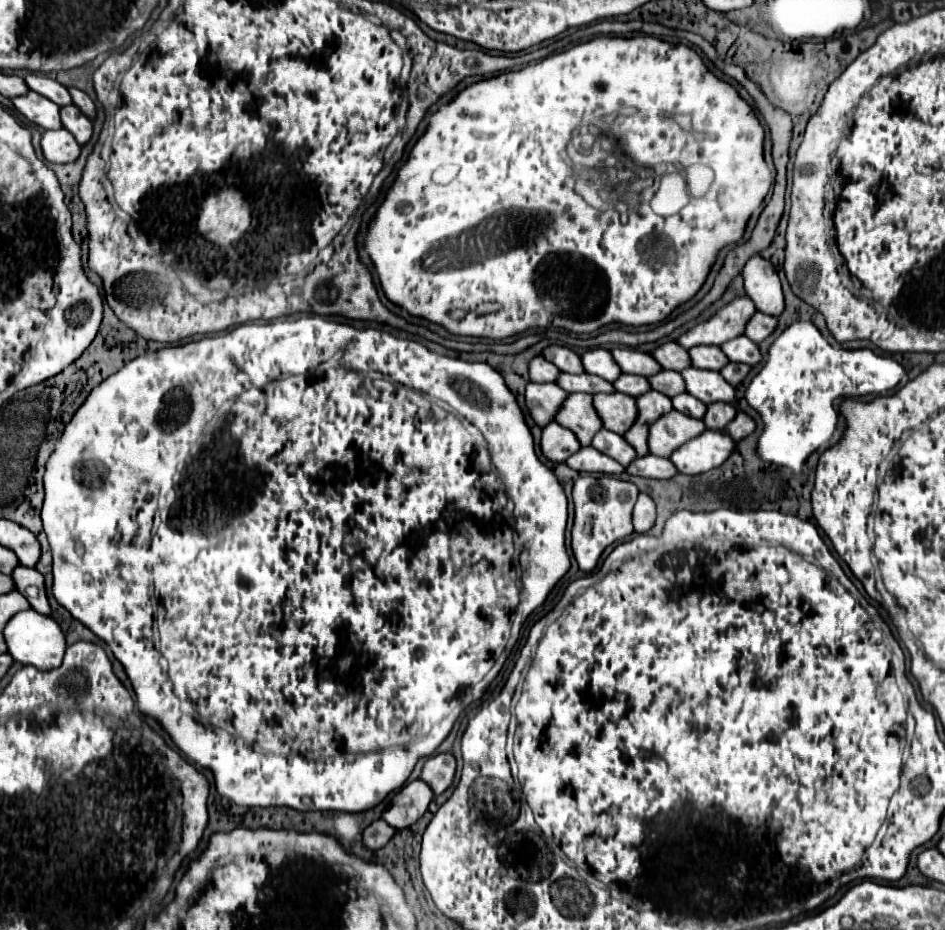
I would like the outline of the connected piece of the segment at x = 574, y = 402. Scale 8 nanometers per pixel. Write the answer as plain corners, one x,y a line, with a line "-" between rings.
570,393
556,411
554,421
574,431
582,445
590,445
592,437
602,427
600,417
596,417
596,409
592,407
592,395
588,393

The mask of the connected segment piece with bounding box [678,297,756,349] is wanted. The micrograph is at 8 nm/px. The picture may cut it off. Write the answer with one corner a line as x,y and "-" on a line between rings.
736,297
728,305
720,307
708,321
696,323
692,329
680,335
678,345
684,349
696,345
722,345
724,341
744,333
744,325
754,311
756,307
748,297

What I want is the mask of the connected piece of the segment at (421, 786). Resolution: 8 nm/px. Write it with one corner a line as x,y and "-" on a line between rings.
412,781
392,797
392,803
382,813
382,819
394,829
410,827
426,813
432,797
432,789
424,781

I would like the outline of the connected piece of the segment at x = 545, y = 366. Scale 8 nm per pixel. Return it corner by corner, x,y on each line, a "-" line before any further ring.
542,355
532,357
528,363
528,375
530,375
530,381
534,381
534,383
556,381
556,373
560,373
560,369
556,365
552,365
550,361
546,361

